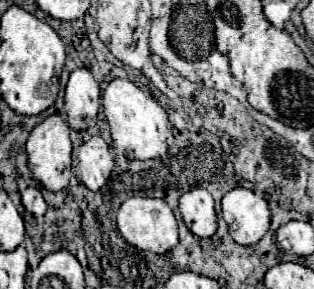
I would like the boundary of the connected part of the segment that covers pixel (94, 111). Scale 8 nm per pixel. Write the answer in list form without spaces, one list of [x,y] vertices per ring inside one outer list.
[[[87,68],[73,70],[65,92],[65,112],[69,128],[89,130],[97,124],[99,114],[99,84]]]

